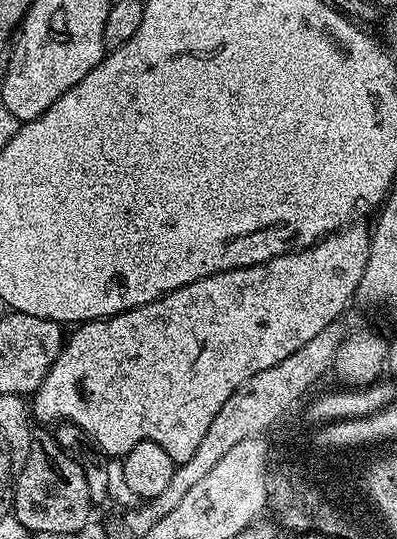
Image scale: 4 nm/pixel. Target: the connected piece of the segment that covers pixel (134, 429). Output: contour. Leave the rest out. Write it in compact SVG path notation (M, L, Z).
M350 222L338 232L332 232L331 235L318 240L310 248L298 248L295 252L285 252L282 256L271 258L266 264L216 272L199 282L191 282L171 294L161 296L158 300L140 304L138 308L120 312L104 320L87 320L84 324L76 325L68 333L65 343L61 345L59 358L55 358L51 370L45 375L37 391L32 393L32 419L42 420L45 423L42 425L45 426L49 426L49 423L52 425L54 422L68 422L79 426L85 431L86 437L110 458L124 458L131 450L135 450L135 446L139 446L139 442L151 440L163 446L167 454L171 454L174 465L186 464L191 458L195 458L195 450L199 450L199 442L203 442L207 428L211 426L215 414L219 414L219 406L223 406L223 402L227 402L227 398L231 398L231 394L235 394L235 390L239 390L239 386L243 386L247 378L259 374L259 370L271 370L271 366L283 362L287 354L295 354L299 346L307 346L307 342L311 342L311 338L315 338L319 330L340 321L341 311L348 306L349 299L352 301L356 297L357 287L363 278L363 270L367 270L371 232L368 227L364 228L357 223Z

